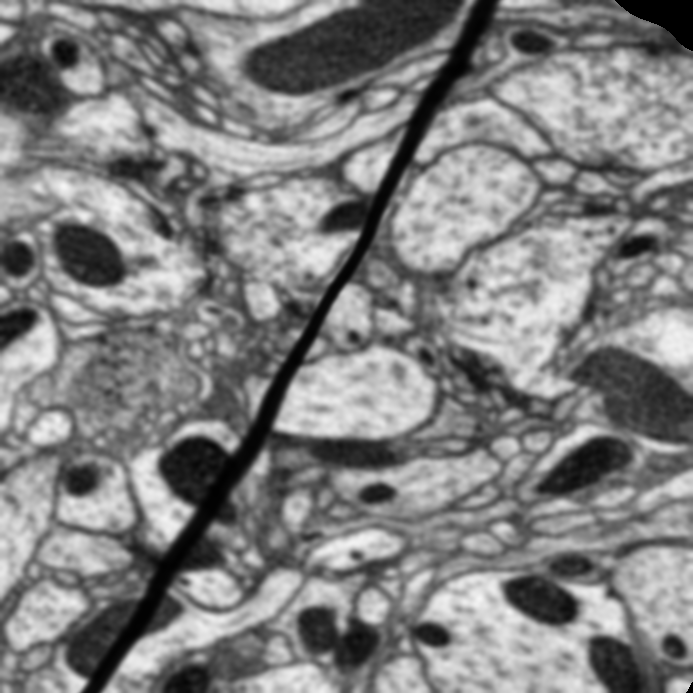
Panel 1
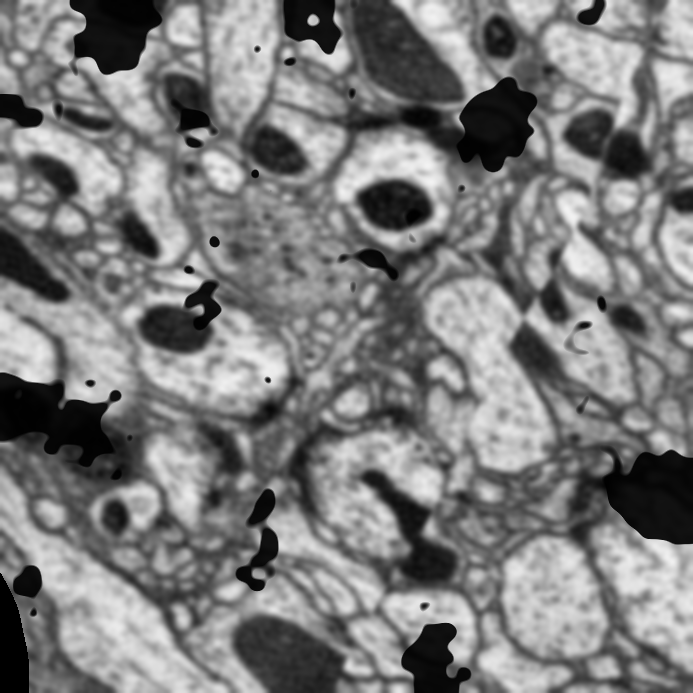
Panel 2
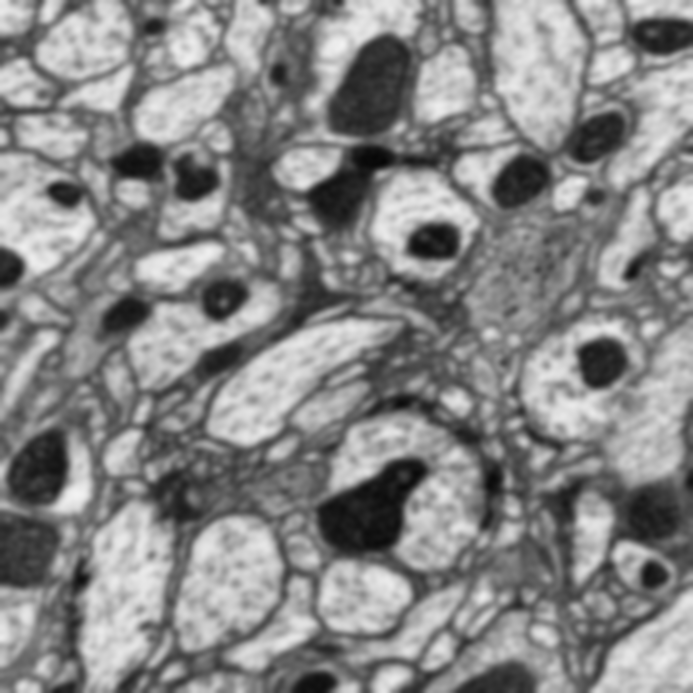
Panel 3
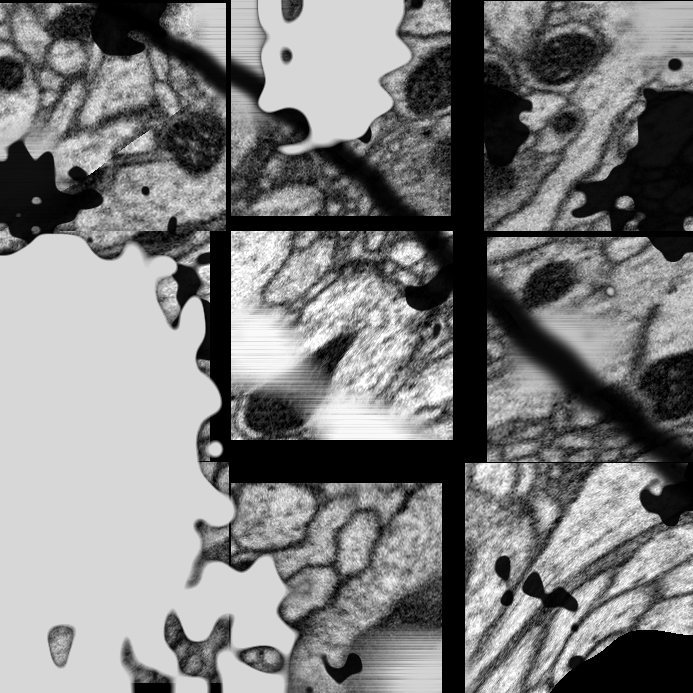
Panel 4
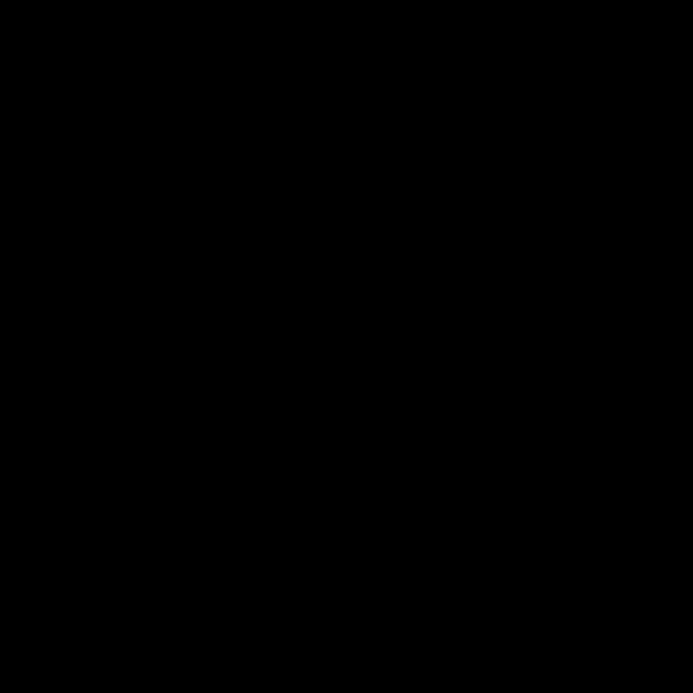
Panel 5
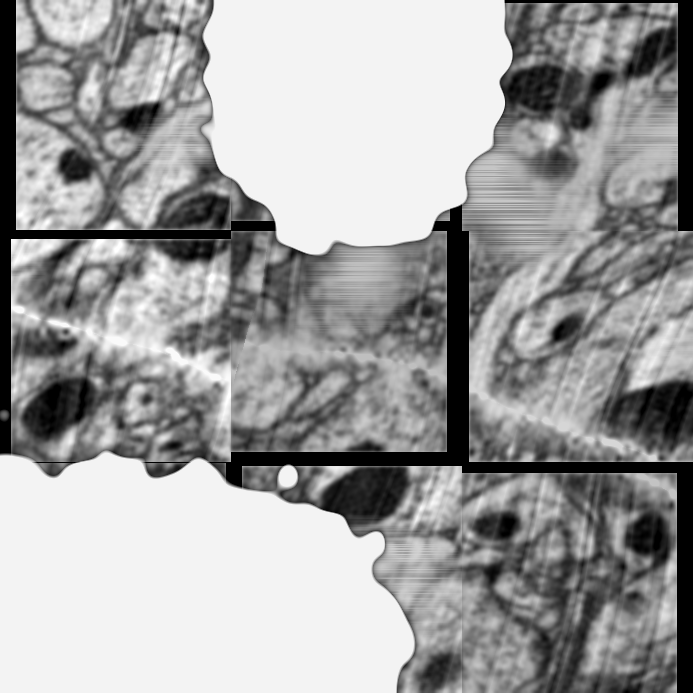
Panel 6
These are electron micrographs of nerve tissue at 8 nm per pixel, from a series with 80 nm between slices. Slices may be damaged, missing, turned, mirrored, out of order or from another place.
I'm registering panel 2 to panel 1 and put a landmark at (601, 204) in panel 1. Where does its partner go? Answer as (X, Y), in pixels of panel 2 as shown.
(655, 658)

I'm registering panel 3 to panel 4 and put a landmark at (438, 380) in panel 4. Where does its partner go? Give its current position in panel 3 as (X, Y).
(508, 570)

